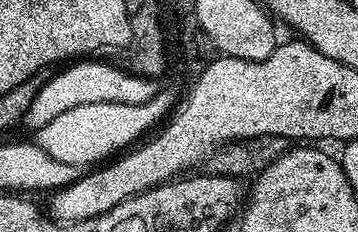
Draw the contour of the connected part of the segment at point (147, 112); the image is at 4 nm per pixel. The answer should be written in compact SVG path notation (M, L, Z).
M175 78L164 84L148 102L137 106L125 106L123 103L86 103L76 106L52 119L47 126L37 129L34 140L57 161L90 166L127 149L142 134L147 135L154 124L162 118L164 120L179 105L183 94L183 83Z

